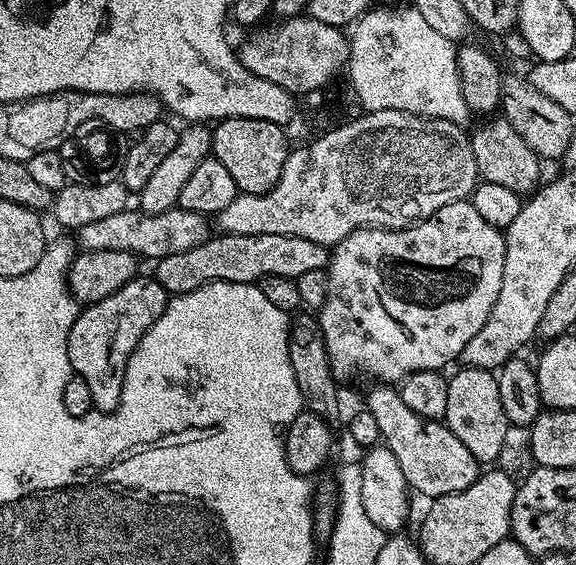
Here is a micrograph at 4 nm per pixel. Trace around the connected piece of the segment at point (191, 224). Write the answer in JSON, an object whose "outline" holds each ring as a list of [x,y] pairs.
{"outline":[[[128,208],[117,212],[117,216],[109,216],[105,220],[96,220],[93,224],[85,224],[77,231],[78,245],[84,251],[89,250],[121,250],[130,252],[144,259],[158,260],[165,256],[173,256],[173,252],[189,252],[189,248],[197,248],[213,237],[213,230],[207,227],[208,215],[172,208],[160,214],[144,214],[138,209]]]}

